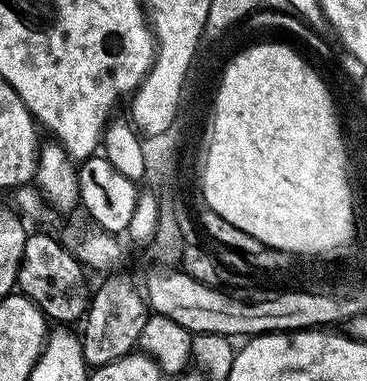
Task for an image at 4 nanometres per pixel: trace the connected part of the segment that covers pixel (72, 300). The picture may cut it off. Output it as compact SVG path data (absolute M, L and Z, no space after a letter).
M29 232L24 239L22 259L16 276L16 289L29 297L52 323L79 322L88 312L90 288L84 278L85 266L69 249L48 233Z

